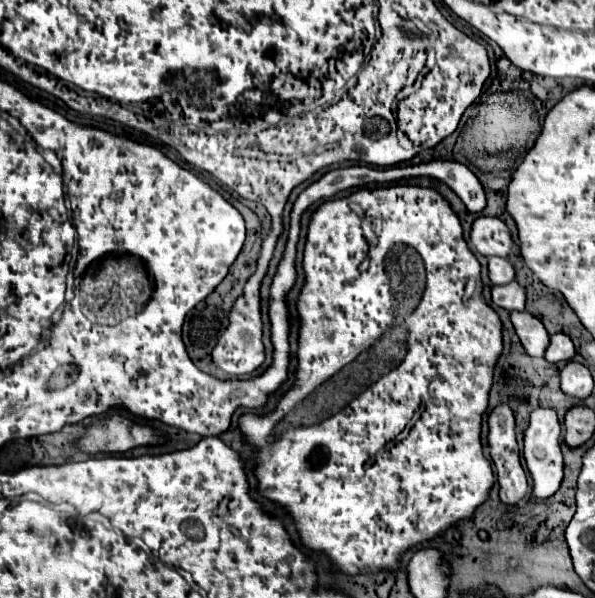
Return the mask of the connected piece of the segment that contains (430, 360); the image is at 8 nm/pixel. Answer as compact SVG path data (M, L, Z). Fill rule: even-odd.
M389 186L389 188L375 188L375 190L367 190L361 188L355 194L351 194L349 198L337 198L337 200L327 200L323 202L323 206L311 216L311 224L309 224L309 234L307 234L307 244L305 244L305 254L303 254L303 270L305 270L305 286L301 290L299 302L297 302L297 310L301 316L301 328L299 328L299 370L295 374L295 384L293 388L279 400L277 410L267 414L267 416L255 416L255 414L245 414L239 420L241 432L245 434L247 442L253 444L257 448L257 468L255 474L259 478L259 492L285 506L291 514L293 520L297 524L297 530L301 534L301 540L307 548L311 550L319 550L325 552L331 560L333 566L337 566L341 572L347 574L375 574L379 570L387 570L387 568L397 568L399 566L399 558L415 544L421 544L425 540L431 540L435 536L439 536L443 530L455 528L459 520L469 518L477 506L481 506L487 496L489 490L493 486L493 470L491 464L485 460L483 456L483 448L481 448L481 416L487 410L487 396L491 390L491 382L493 382L493 366L503 350L503 340L501 340L501 320L497 316L497 312L487 306L479 294L481 294L481 278L479 278L479 262L477 258L469 252L465 240L463 240L463 230L459 224L457 214L451 210L451 206L447 206L449 202L433 188L419 188L419 186ZM353 204L361 206L367 220L373 226L373 232L377 236L377 244L369 246L369 240L363 236L363 226L361 226L361 216L351 208ZM395 244L407 244L413 246L419 256L425 262L427 268L427 288L423 292L421 304L415 308L413 314L407 316L398 315L396 321L391 314L393 307L393 297L391 296L391 287L389 286L389 278L385 274L385 256L391 250L391 246ZM469 276L475 276L479 280L479 294L475 294L473 298L469 298L469 304L463 304L463 290L465 284L469 280ZM397 324L405 325L409 330L407 354L397 358L375 358L373 356L365 356L363 354L367 350L373 350L373 346L379 342L379 336L387 330L387 326L396 326ZM421 408L419 412L419 420L411 426L407 438L397 440L397 436L407 428L409 420L415 416L415 412Z

